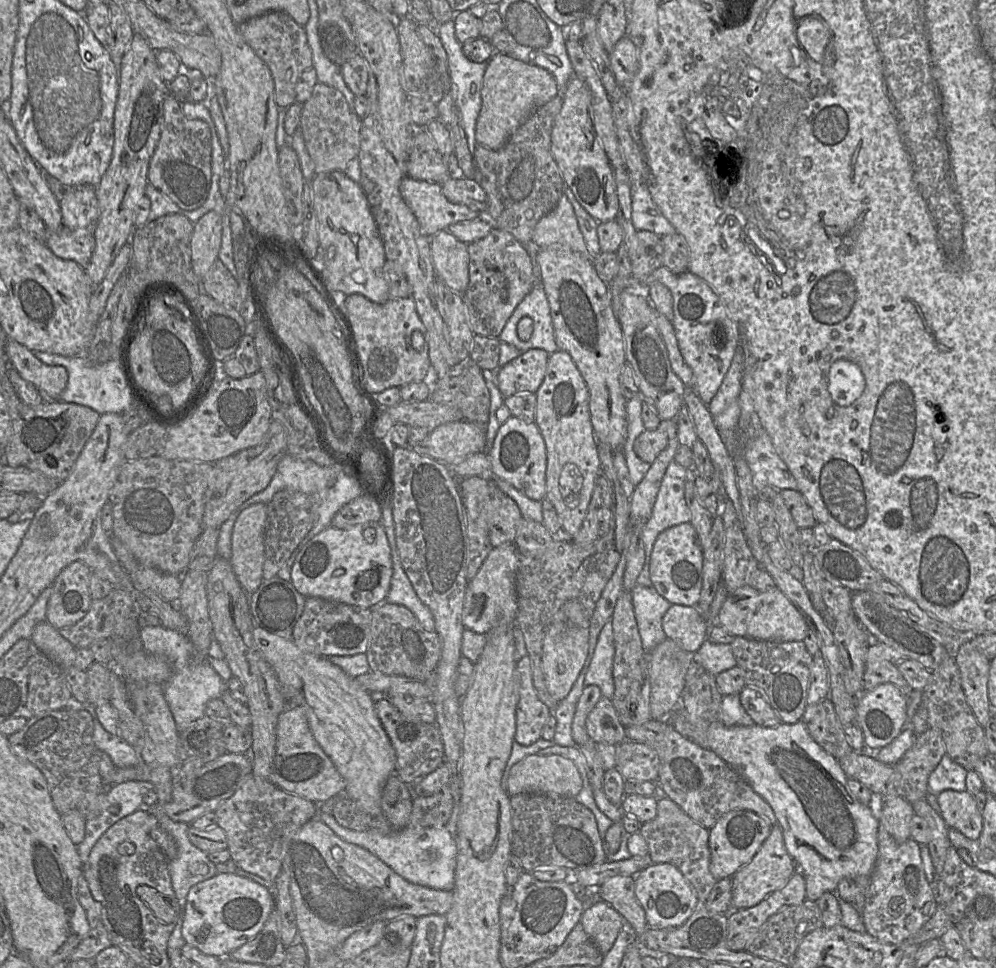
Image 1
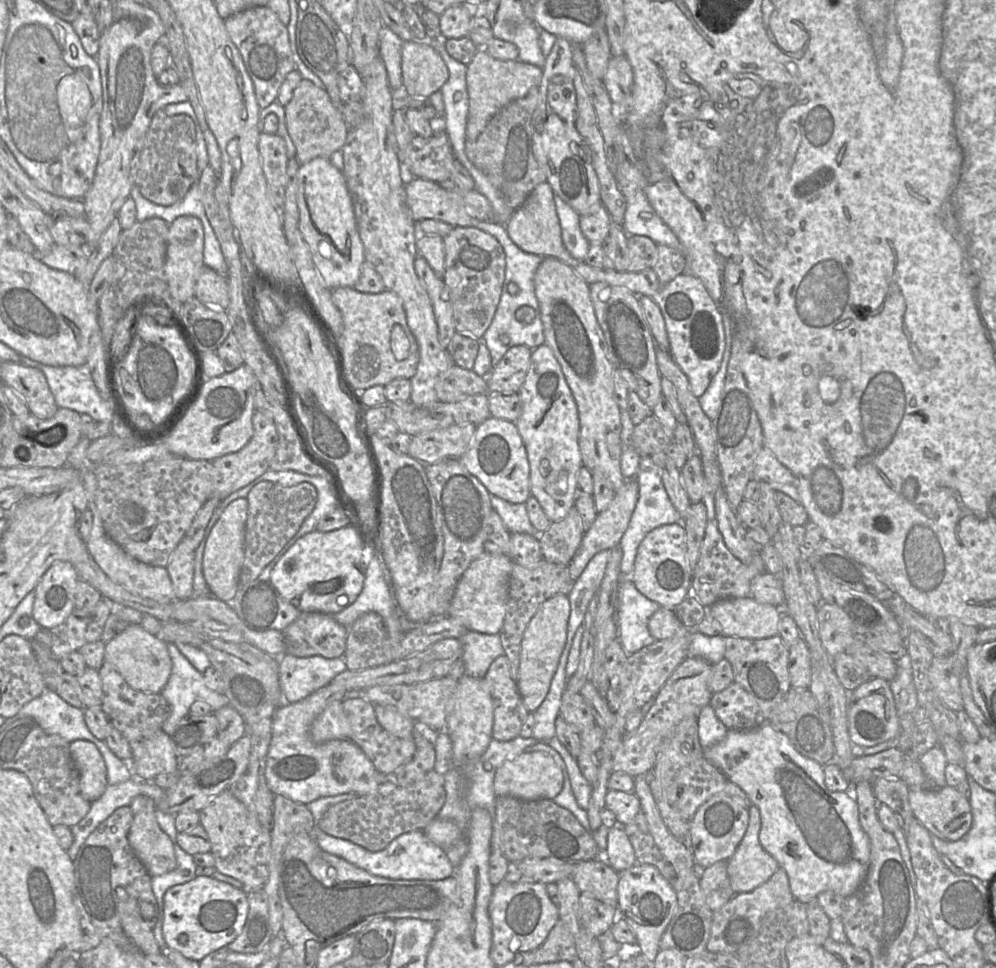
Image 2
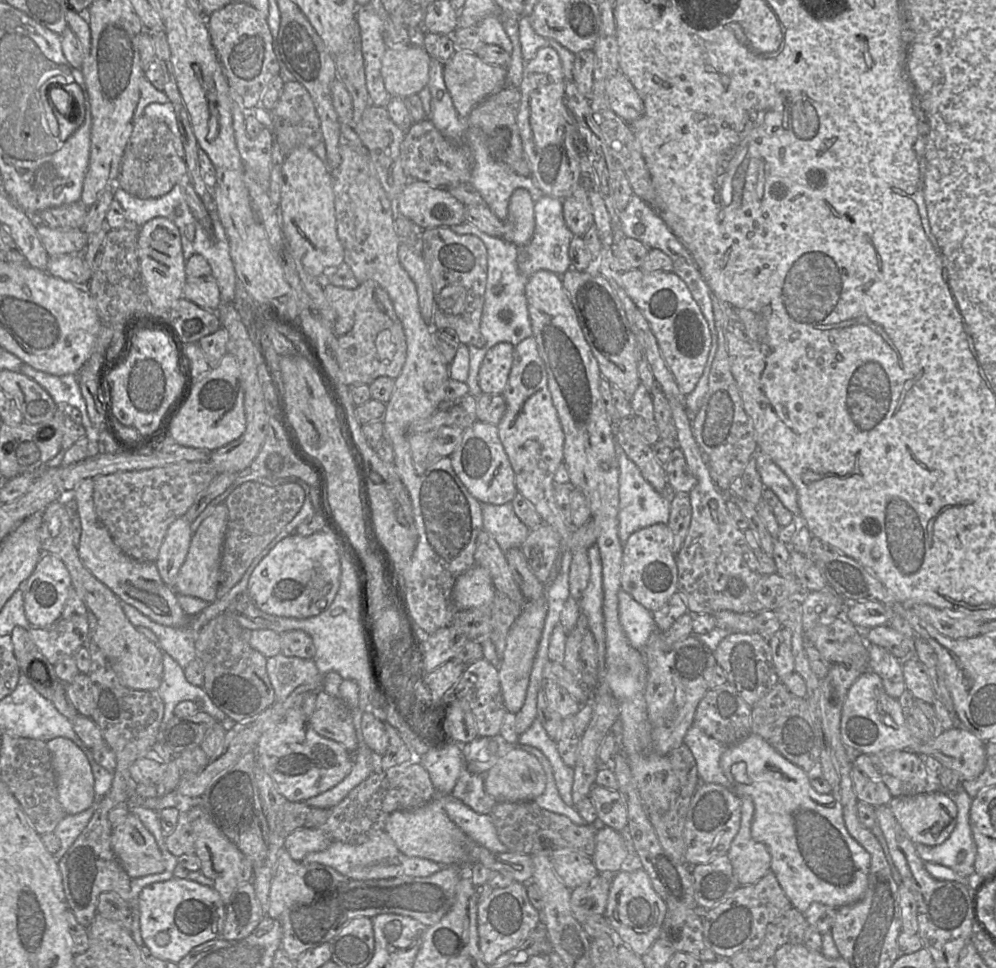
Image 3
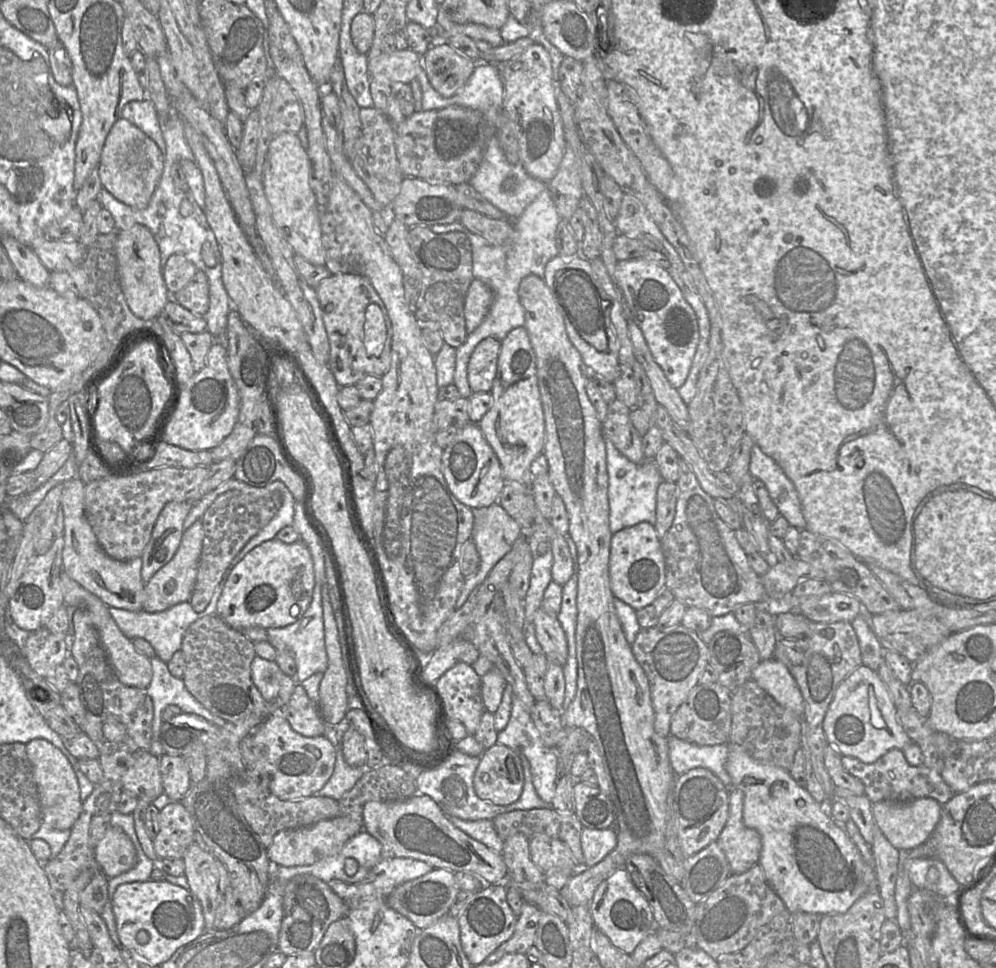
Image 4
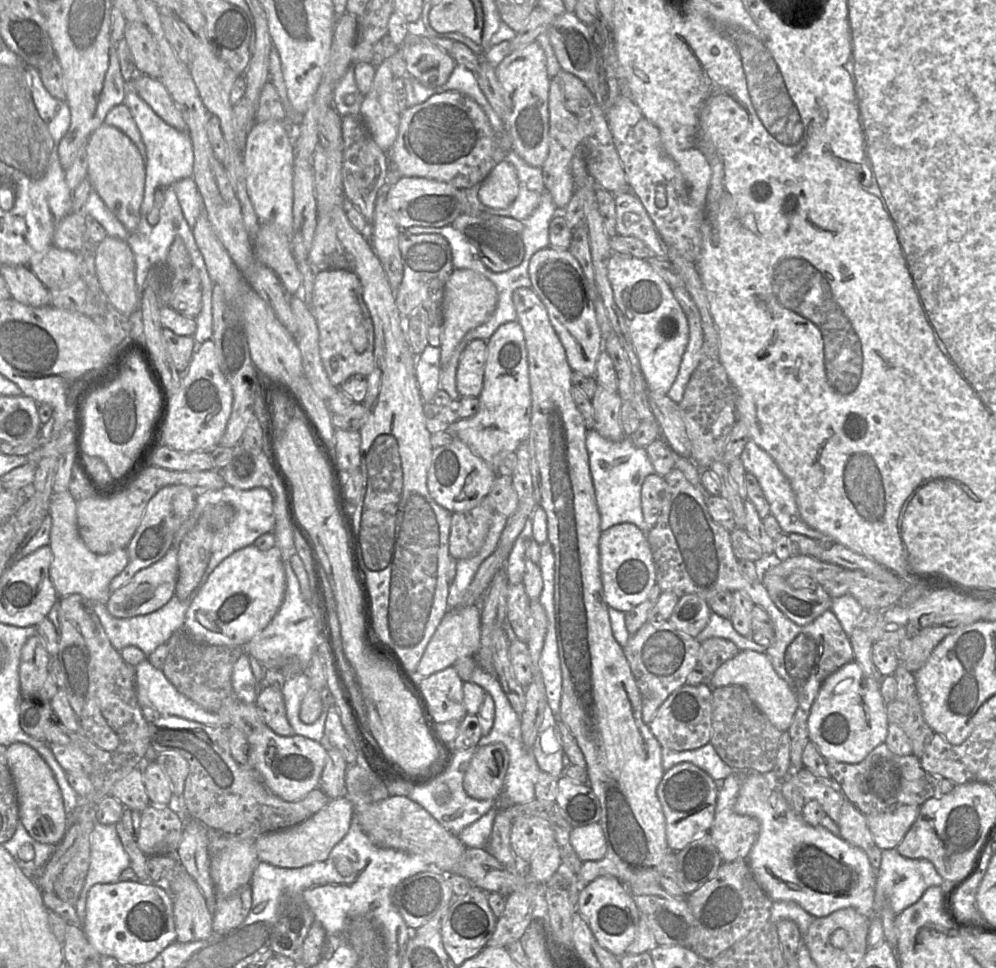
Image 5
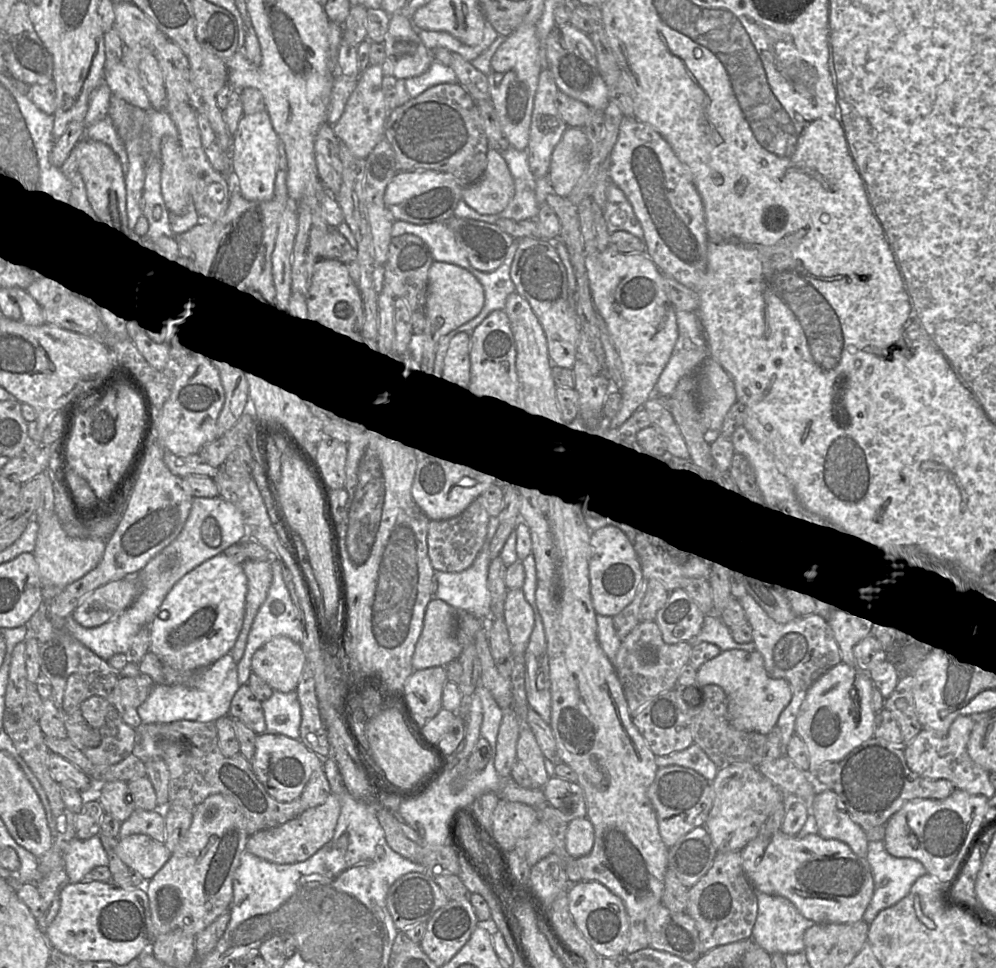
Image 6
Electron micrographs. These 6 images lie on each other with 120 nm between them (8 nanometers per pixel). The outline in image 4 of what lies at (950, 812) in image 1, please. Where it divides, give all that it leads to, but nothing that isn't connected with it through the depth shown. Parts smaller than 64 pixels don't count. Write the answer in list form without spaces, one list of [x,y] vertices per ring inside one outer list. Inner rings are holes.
[[[929,797],[909,801],[880,801],[873,804],[874,819],[888,841],[901,851],[909,851],[927,842],[938,824],[942,804]]]

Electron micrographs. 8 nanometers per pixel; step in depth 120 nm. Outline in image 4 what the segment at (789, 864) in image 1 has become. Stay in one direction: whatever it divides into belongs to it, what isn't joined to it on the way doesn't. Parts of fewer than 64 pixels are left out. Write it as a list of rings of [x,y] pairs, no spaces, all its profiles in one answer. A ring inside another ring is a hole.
[[[740,788],[729,789],[729,816],[716,841],[733,874],[743,873],[757,864],[762,848],[760,834],[743,823],[743,800]]]

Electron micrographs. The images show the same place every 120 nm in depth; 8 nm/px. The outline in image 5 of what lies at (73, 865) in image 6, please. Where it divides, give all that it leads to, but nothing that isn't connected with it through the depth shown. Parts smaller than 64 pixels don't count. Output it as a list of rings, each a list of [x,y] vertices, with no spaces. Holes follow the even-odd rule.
[[[96,824],[90,837],[90,861],[85,878],[89,889],[97,883],[115,883],[120,874],[130,868],[130,858],[124,850],[115,824]]]

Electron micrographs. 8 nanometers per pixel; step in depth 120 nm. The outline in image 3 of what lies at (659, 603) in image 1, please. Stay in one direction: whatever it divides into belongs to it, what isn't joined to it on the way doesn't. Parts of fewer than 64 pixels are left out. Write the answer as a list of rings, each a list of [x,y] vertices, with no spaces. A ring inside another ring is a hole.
[[[624,590],[618,593],[618,616],[630,645],[635,649],[644,647],[656,631],[652,612]]]

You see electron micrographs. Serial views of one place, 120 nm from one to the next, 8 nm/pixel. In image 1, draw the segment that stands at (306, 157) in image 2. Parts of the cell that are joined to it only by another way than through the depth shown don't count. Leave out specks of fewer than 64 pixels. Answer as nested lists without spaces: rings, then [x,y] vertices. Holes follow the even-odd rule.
[[[319,82],[314,86],[310,98],[302,104],[298,131],[313,161],[316,174],[329,171],[343,172],[348,163],[357,158],[361,142],[361,126],[361,120],[355,114],[341,91]]]

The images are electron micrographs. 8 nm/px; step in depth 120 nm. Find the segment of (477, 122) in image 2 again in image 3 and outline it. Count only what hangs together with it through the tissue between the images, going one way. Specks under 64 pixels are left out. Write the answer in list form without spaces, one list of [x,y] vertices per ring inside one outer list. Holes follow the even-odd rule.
[[[457,49],[453,56],[444,63],[443,78],[453,105],[458,115],[466,120],[475,106],[488,96],[505,87],[507,69],[504,66],[490,65],[476,53]]]

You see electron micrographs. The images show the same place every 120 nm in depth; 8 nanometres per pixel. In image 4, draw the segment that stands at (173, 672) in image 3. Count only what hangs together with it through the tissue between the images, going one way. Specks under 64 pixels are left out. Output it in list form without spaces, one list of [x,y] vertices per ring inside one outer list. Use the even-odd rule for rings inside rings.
[[[156,655],[151,660],[152,679],[146,688],[151,696],[154,706],[154,718],[152,724],[152,739],[149,753],[161,757],[166,755],[159,740],[163,710],[169,705],[177,705],[184,713],[191,713],[205,718],[217,725],[225,726],[229,721],[214,715],[206,709],[186,688],[182,678],[176,678],[168,669],[167,662]]]

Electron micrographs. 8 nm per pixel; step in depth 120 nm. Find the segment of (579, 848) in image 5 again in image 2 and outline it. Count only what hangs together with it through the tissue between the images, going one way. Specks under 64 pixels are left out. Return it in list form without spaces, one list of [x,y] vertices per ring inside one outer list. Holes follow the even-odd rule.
[[[615,825],[608,829],[607,846],[605,851],[600,851],[599,859],[618,873],[637,864],[634,849],[626,833]]]

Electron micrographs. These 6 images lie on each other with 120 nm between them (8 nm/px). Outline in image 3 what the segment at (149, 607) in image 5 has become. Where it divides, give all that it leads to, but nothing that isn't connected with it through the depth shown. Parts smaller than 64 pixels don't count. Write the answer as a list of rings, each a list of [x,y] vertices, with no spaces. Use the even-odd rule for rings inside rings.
[[[222,503],[216,506],[215,511],[208,516],[192,535],[187,557],[180,568],[173,589],[178,595],[190,595],[208,603],[217,599],[220,577],[220,562],[224,544],[228,508]]]

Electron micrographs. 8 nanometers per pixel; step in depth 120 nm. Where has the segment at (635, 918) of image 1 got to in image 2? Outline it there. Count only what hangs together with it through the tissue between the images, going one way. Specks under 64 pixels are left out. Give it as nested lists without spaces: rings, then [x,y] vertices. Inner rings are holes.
[[[597,858],[569,864],[575,864],[574,871],[571,875],[571,880],[576,884],[580,892],[593,896],[594,898],[615,908],[617,907],[619,873],[616,870],[614,870],[606,862],[601,862],[600,859]]]

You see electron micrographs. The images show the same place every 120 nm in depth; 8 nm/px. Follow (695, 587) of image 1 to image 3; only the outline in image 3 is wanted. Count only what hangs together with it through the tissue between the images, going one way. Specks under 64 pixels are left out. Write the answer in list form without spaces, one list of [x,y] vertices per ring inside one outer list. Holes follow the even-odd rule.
[[[654,524],[632,533],[622,547],[621,590],[651,612],[660,609],[677,592],[678,569],[673,532],[667,524]]]

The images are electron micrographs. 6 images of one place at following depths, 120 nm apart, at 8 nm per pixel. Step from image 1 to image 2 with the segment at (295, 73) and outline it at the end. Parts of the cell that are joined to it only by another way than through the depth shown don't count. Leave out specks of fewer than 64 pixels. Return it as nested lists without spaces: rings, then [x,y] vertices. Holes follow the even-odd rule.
[[[264,6],[247,8],[225,19],[224,23],[253,82],[257,103],[263,110],[276,102],[279,89],[286,76],[297,70],[287,25],[280,21],[276,13]]]

